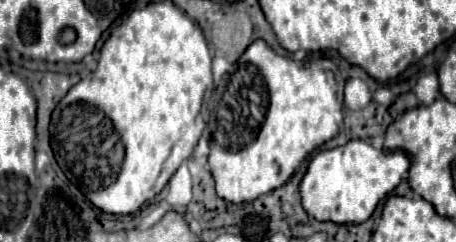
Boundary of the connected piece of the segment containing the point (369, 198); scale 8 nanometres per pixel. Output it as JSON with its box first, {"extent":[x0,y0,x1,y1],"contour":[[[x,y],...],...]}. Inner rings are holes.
{"extent":[301,140,411,224],"contour":[[[349,140],[345,146],[323,150],[313,156],[301,182],[303,208],[319,222],[363,224],[371,218],[377,204],[383,202],[405,178],[411,160],[405,152],[383,152],[365,140]]]}

